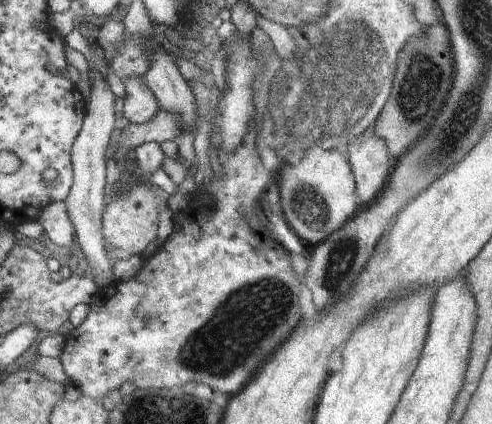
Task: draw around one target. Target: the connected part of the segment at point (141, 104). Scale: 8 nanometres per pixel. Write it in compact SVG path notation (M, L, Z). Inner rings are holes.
M122 79L126 84L125 99L120 110L131 124L143 125L157 115L160 106L153 93L143 85L142 79Z

